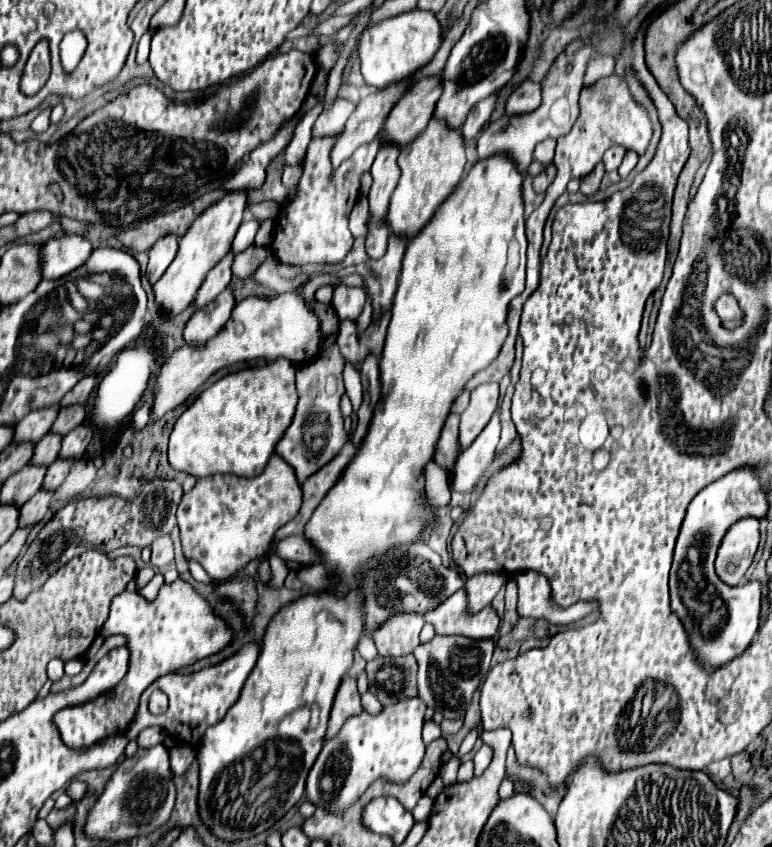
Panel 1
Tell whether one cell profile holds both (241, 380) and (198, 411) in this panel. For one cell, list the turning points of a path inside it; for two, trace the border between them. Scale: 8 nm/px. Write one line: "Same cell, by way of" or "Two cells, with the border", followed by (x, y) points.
Same cell, by way of (202, 413)

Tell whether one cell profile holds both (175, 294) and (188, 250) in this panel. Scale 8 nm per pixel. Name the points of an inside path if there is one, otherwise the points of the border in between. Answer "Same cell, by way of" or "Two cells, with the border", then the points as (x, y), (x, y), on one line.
Same cell, by way of (187, 272)

